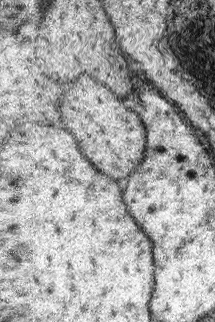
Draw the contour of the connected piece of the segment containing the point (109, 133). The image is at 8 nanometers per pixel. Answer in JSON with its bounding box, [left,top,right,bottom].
[62,73,148,180]

